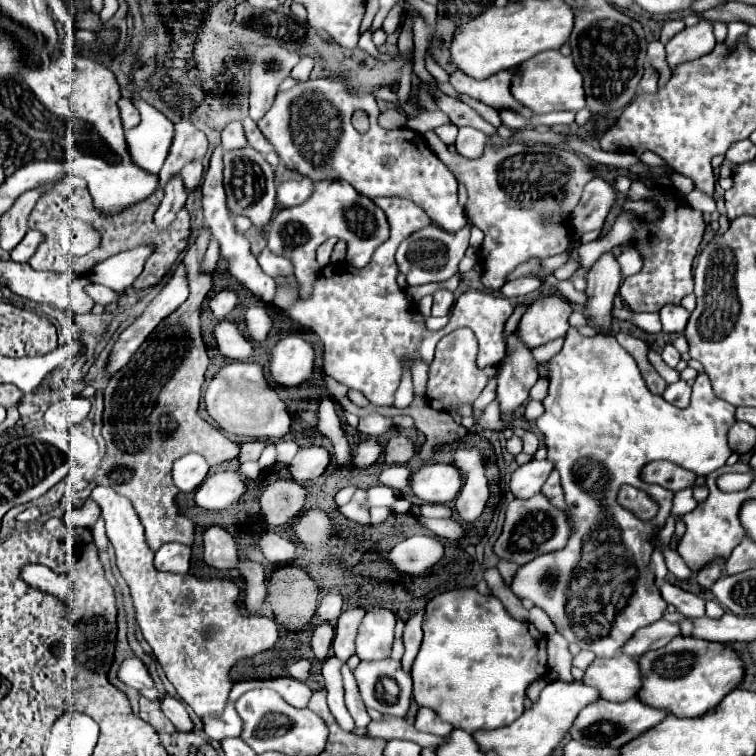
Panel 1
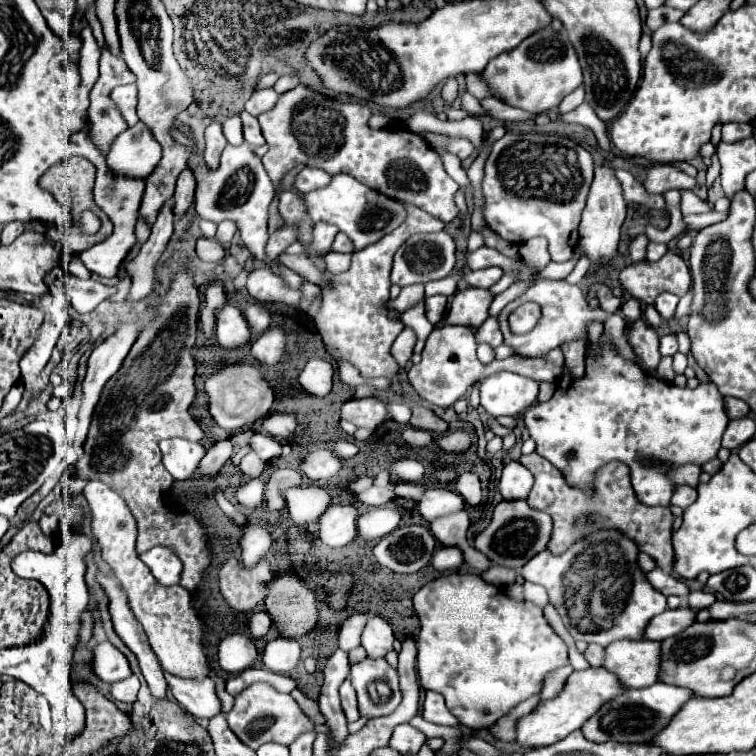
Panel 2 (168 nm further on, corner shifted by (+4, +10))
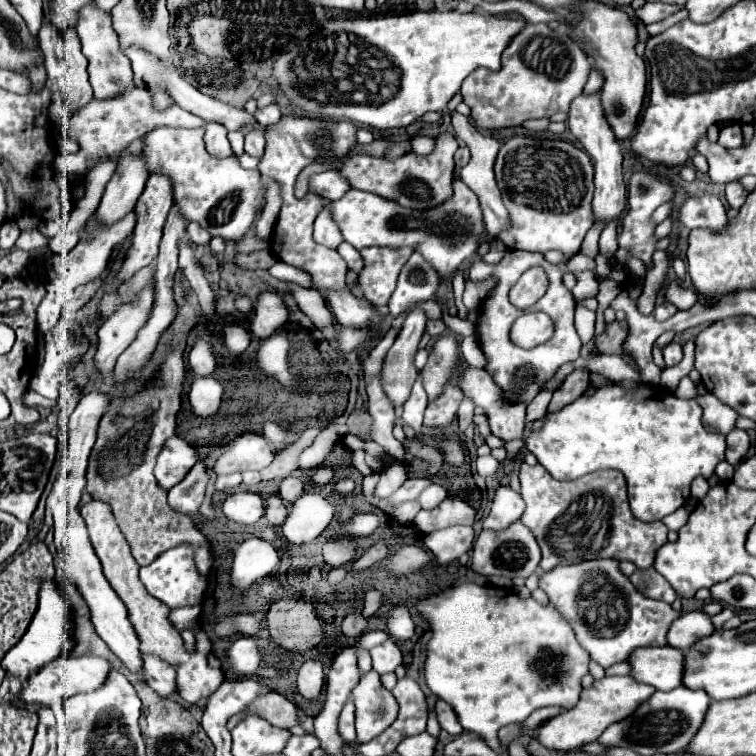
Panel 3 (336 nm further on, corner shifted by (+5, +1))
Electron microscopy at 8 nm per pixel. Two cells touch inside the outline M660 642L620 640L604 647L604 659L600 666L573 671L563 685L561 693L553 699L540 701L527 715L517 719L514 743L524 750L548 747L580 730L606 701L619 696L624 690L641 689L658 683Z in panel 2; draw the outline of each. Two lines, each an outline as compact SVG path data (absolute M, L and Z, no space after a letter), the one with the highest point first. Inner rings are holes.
M620 640L604 647L601 667L618 677L624 690L641 689L658 683L660 642Z
M590 666L588 669L573 671L563 685L561 693L553 699L540 701L527 715L517 719L514 732L514 743L524 750L548 747L567 738L570 733L580 730L585 721L589 720L606 701L619 696L624 689L614 673L601 666Z

